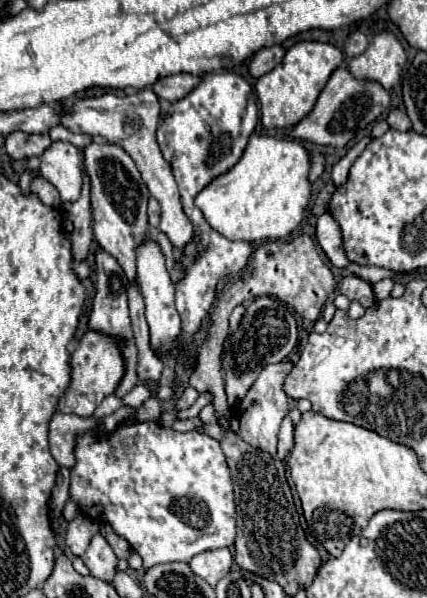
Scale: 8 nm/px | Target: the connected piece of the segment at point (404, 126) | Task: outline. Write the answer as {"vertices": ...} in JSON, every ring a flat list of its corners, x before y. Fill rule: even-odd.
{"vertices":[[390,110,390,114,388,114,388,124,390,124,390,128,394,128,394,130,400,130,400,132,408,132,410,130,410,120,408,120,408,116,406,116,406,112,402,112,402,110]]}

